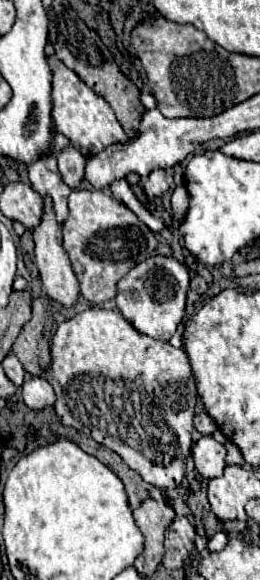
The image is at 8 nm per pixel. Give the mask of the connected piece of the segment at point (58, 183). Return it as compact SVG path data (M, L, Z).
M54 155L42 157L34 165L28 165L28 177L30 177L32 187L42 197L50 199L56 223L60 225L60 229L64 229L64 221L68 219L68 197L70 197L72 191L62 181L62 175L56 167Z

